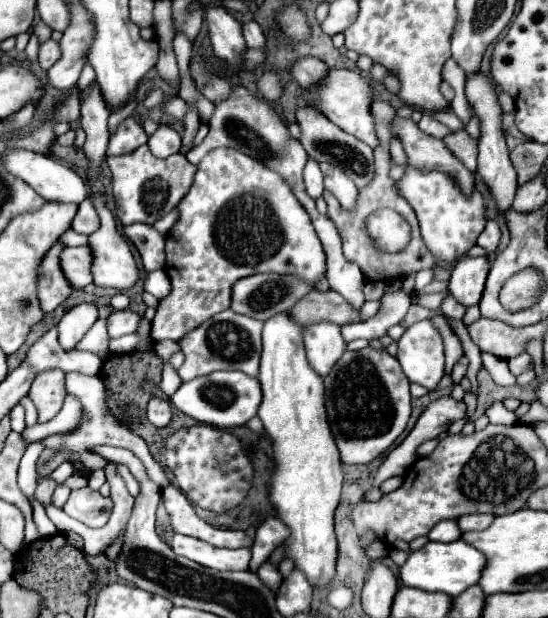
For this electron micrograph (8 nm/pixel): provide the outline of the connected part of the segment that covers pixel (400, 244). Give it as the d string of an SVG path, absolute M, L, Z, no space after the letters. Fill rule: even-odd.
M376 210L368 218L368 232L374 238L376 246L386 252L402 250L410 240L410 226L408 222L396 214L394 210Z

